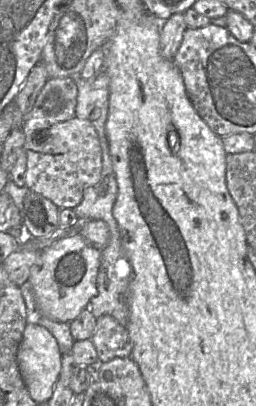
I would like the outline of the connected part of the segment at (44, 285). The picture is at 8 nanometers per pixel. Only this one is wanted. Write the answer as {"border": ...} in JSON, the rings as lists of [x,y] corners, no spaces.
{"border":[[[81,234],[59,239],[59,241],[41,251],[38,260],[30,269],[28,278],[41,313],[54,321],[70,323],[74,320],[98,293],[96,278],[100,260],[101,251],[87,244]]]}

